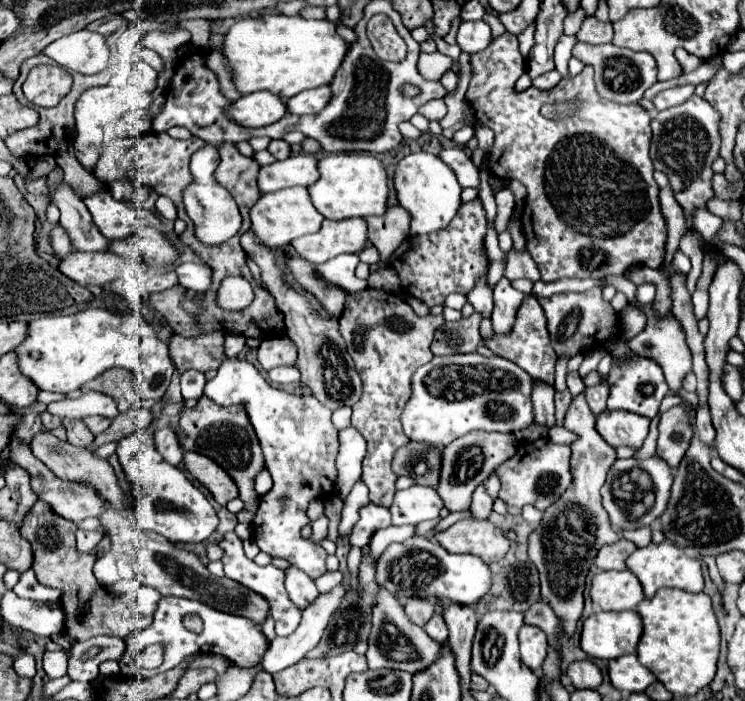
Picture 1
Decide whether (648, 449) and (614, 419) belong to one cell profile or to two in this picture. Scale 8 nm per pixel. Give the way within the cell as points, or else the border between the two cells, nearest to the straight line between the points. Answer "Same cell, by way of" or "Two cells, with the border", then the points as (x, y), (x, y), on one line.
Two cells, with the border (638, 449), (642, 447), (645, 439), (648, 436), (651, 419)

